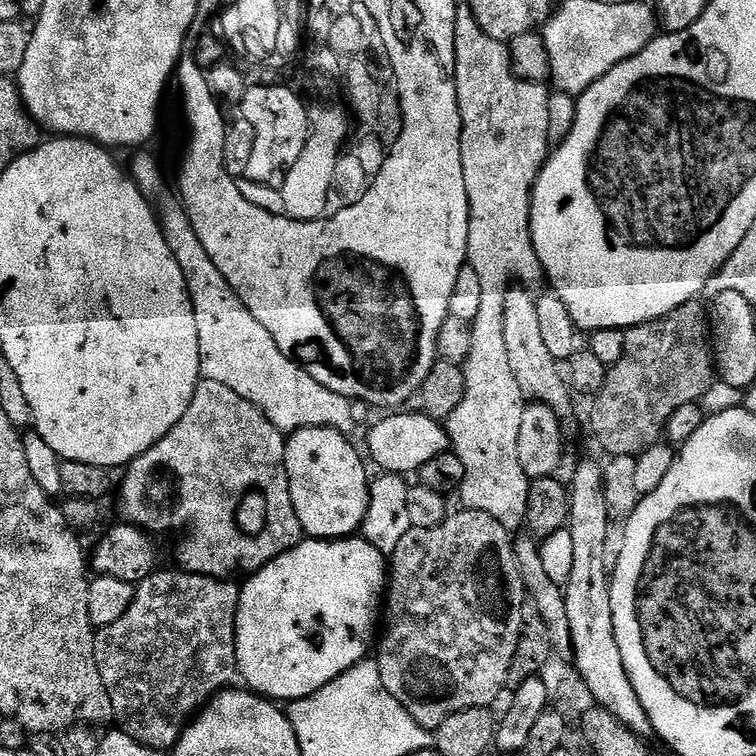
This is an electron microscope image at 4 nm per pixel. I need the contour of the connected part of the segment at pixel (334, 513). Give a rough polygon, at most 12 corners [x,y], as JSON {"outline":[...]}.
{"outline":[[339,428],[287,437],[303,535],[348,538],[367,518],[365,457]]}

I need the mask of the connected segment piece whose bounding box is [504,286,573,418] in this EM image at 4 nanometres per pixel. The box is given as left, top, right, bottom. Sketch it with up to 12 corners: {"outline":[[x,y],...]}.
{"outline":[[513,287],[504,333],[525,397],[564,418],[573,393],[538,323],[537,297]]}

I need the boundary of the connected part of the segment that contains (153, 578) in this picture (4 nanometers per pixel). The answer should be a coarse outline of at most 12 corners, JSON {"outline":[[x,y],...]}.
{"outline":[[157,570],[96,632],[115,727],[161,754],[238,676],[232,578]]}

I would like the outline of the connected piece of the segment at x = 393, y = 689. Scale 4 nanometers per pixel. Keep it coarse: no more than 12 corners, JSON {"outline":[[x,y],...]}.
{"outline":[[460,510],[390,555],[382,682],[435,730],[491,709],[526,601]]}

